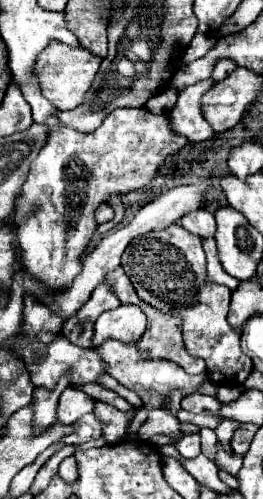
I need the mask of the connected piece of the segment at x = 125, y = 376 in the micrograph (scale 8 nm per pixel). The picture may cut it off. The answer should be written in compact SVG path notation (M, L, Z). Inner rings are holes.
M104 341L102 345L96 347L96 353L100 355L100 359L104 361L104 369L118 381L122 383L124 387L136 391L146 407L144 409L137 410L135 417L130 422L130 432L126 435L127 439L136 439L136 434L140 426L147 420L150 409L156 409L156 407L162 407L162 397L170 395L174 389L180 389L184 391L184 395L190 395L198 389L198 385L204 381L206 375L200 375L200 377L192 377L188 373L184 373L184 369L180 369L180 365L172 363L172 361L164 361L164 359L144 359L138 351L138 343L130 343L130 345L124 345L120 341Z

